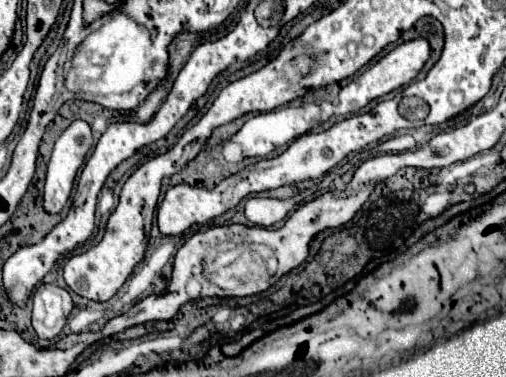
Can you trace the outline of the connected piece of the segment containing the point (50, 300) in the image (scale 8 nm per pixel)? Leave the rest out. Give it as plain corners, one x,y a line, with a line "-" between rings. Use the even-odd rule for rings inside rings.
39,284
33,294
32,326
39,338
51,340
63,330
73,310
69,292
55,284

